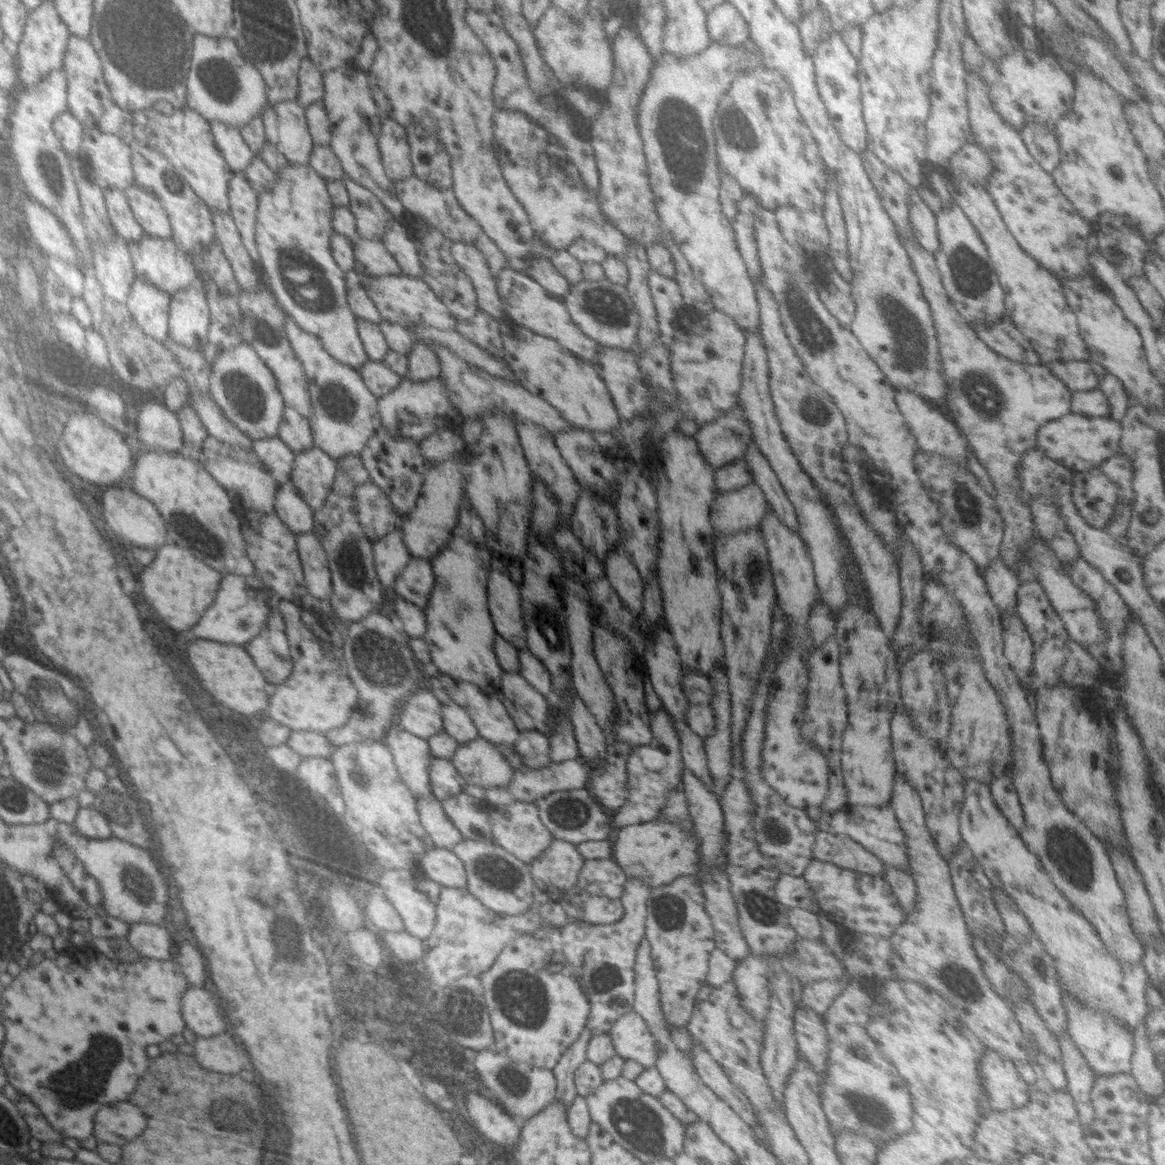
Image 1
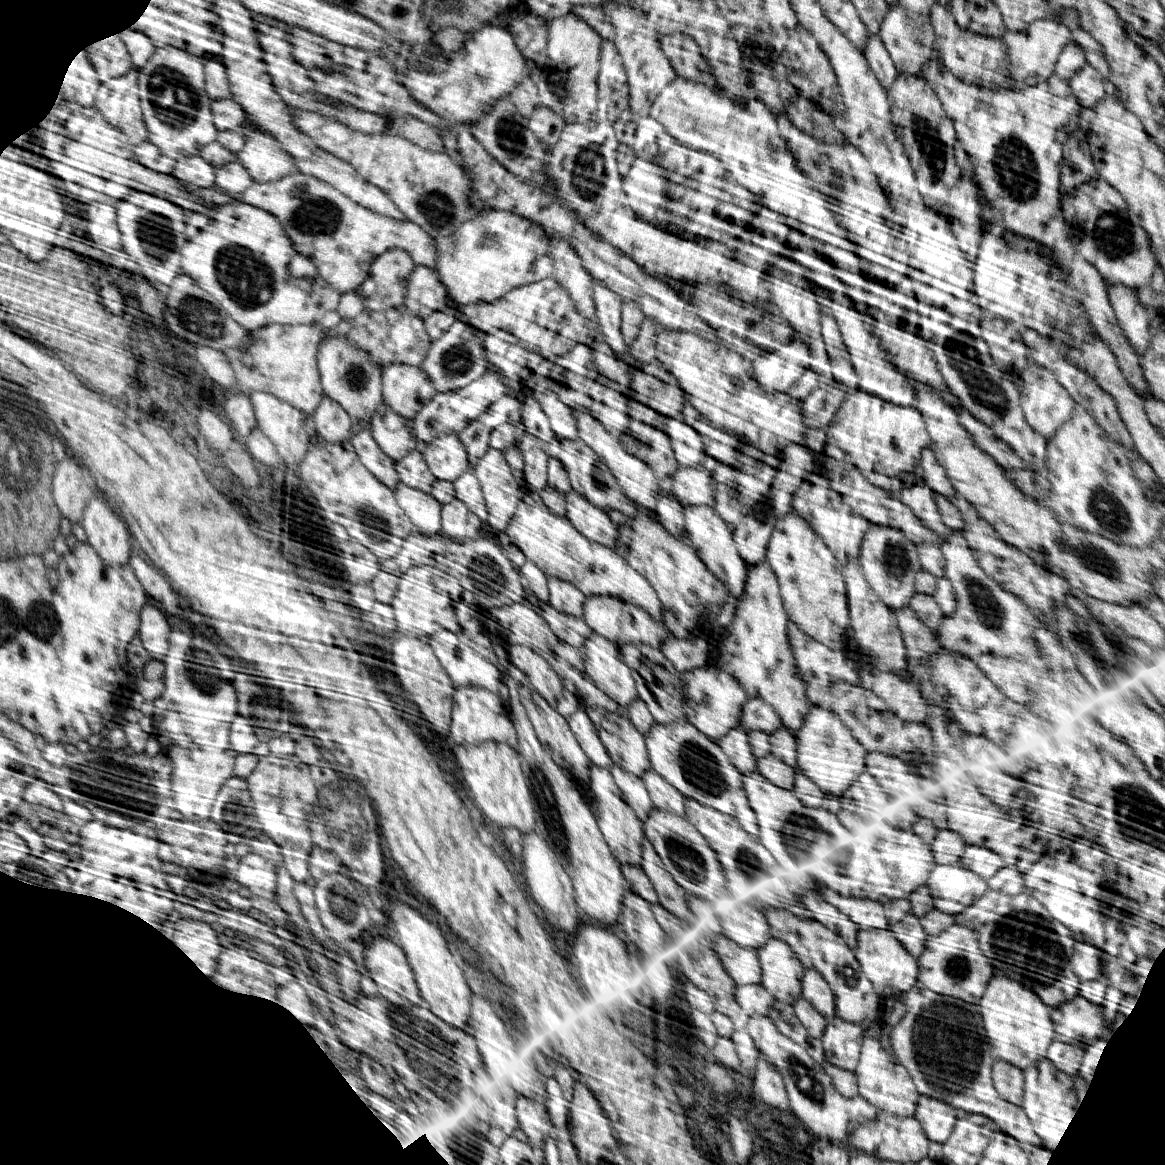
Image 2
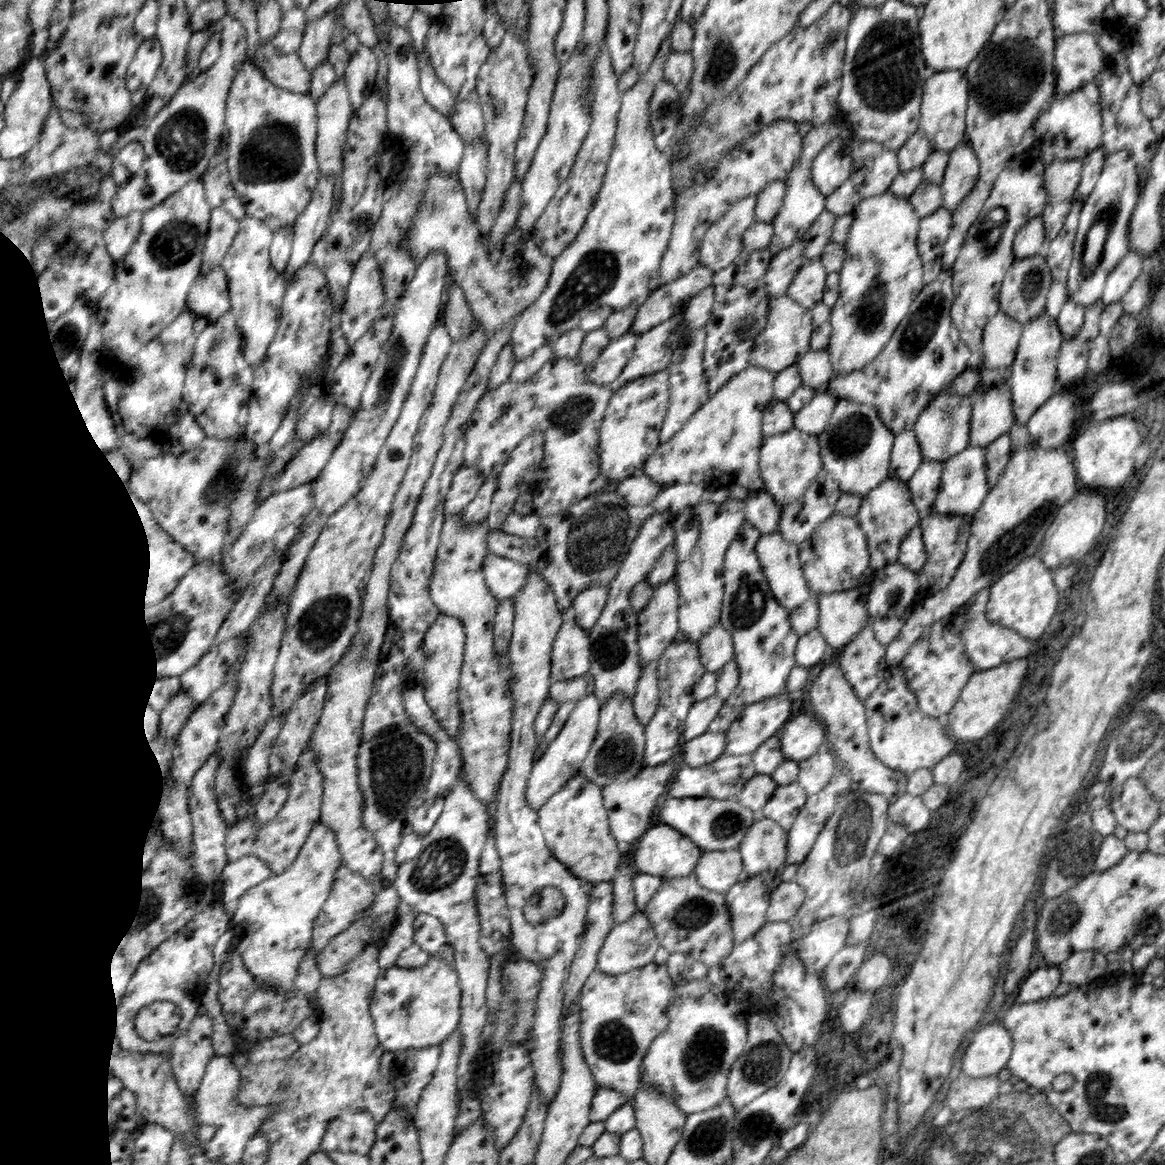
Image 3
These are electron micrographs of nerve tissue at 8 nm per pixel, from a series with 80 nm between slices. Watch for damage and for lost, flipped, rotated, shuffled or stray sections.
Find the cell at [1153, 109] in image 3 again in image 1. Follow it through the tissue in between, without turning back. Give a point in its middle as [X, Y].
[0, 64]

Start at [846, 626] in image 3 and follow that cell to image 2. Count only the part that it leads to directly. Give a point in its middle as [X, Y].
[571, 631]

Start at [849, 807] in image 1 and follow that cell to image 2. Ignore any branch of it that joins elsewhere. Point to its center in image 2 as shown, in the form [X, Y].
[652, 10]

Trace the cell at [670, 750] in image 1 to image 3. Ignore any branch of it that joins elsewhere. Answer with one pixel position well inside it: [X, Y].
[575, 823]

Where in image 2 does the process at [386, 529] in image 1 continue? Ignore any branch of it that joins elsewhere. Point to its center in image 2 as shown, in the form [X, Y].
[607, 672]

